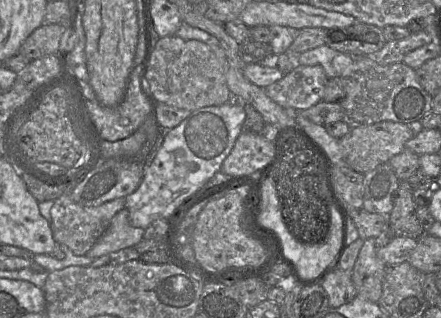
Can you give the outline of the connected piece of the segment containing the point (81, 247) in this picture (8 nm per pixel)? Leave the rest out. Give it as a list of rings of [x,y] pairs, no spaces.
[[[64,193],[51,208],[50,227],[56,243],[67,246],[77,256],[86,255],[105,232],[112,218],[125,208],[125,198],[116,198],[99,206],[85,207],[77,204],[70,193]]]

